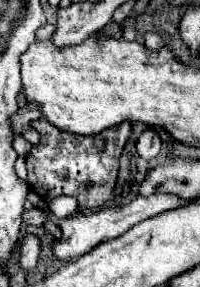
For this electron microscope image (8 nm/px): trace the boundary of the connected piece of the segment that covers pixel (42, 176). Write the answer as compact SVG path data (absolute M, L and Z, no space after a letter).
M42 118L34 120L32 128L38 130L40 142L34 144L26 156L28 186L46 200L54 200L58 196L74 196L78 200L78 210L102 208L110 198L112 188L116 186L118 160L132 132L130 122L106 128L106 132L100 132L96 136L76 136L62 132Z

